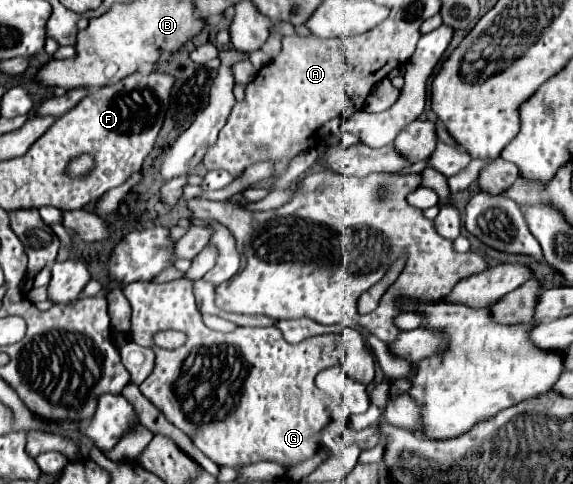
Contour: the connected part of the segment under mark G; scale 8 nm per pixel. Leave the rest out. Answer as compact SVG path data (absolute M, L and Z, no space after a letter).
M178 279L178 281L170 281L170 283L146 283L146 281L138 281L138 283L130 283L124 287L124 295L128 297L130 305L132 305L132 325L130 325L130 337L142 345L142 347L152 347L152 335L158 333L158 331L168 331L168 329L174 329L174 331L182 331L186 333L186 343L180 347L180 349L160 349L160 347L152 347L154 353L156 353L156 365L154 365L154 371L150 373L150 377L144 381L144 395L160 409L164 411L166 409L166 419L176 425L180 431L184 431L192 443L208 457L212 459L216 465L250 465L250 463L258 463L258 461L280 461L280 463L290 463L290 465L296 465L304 459L310 459L314 457L316 449L318 449L318 443L316 443L316 433L330 421L332 413L330 413L330 397L320 391L316 385L314 385L314 379L320 371L328 369L328 367L334 367L338 365L338 359L336 359L336 335L330 333L330 335L322 335L322 337L308 337L306 341L300 341L300 343L288 343L282 333L274 327L236 327L232 333L218 333L218 331L212 331L208 329L204 323L202 323L202 317L200 317L200 311L196 307L196 297L194 297L194 281L190 279Z

